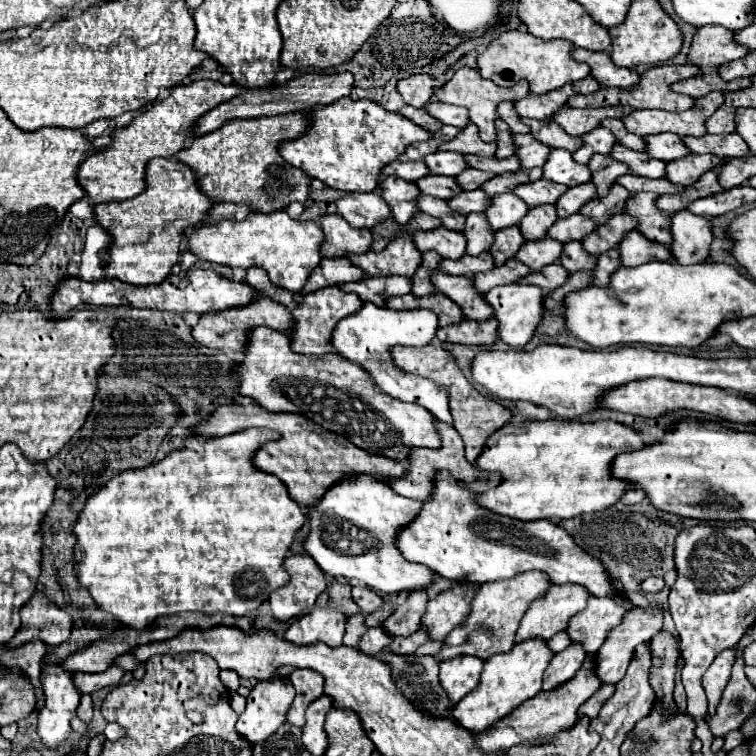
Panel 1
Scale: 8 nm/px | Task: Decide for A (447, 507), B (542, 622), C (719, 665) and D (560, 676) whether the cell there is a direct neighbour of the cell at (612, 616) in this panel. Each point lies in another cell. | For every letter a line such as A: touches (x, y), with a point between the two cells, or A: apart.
A: touches (604, 596)
B: touches (577, 612)
C: apart
D: touches (581, 646)

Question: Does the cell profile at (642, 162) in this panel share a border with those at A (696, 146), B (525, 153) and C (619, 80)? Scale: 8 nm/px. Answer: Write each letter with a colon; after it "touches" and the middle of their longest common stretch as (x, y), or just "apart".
A: apart
B: apart
C: apart

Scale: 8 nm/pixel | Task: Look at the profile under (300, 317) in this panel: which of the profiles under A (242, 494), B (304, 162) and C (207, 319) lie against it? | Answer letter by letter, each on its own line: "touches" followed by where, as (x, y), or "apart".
A: apart
B: apart
C: touches (280, 304)

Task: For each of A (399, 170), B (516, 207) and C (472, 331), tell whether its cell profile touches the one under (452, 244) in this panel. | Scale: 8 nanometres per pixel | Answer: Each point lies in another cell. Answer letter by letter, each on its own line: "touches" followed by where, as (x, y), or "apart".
A: apart
B: apart
C: apart

